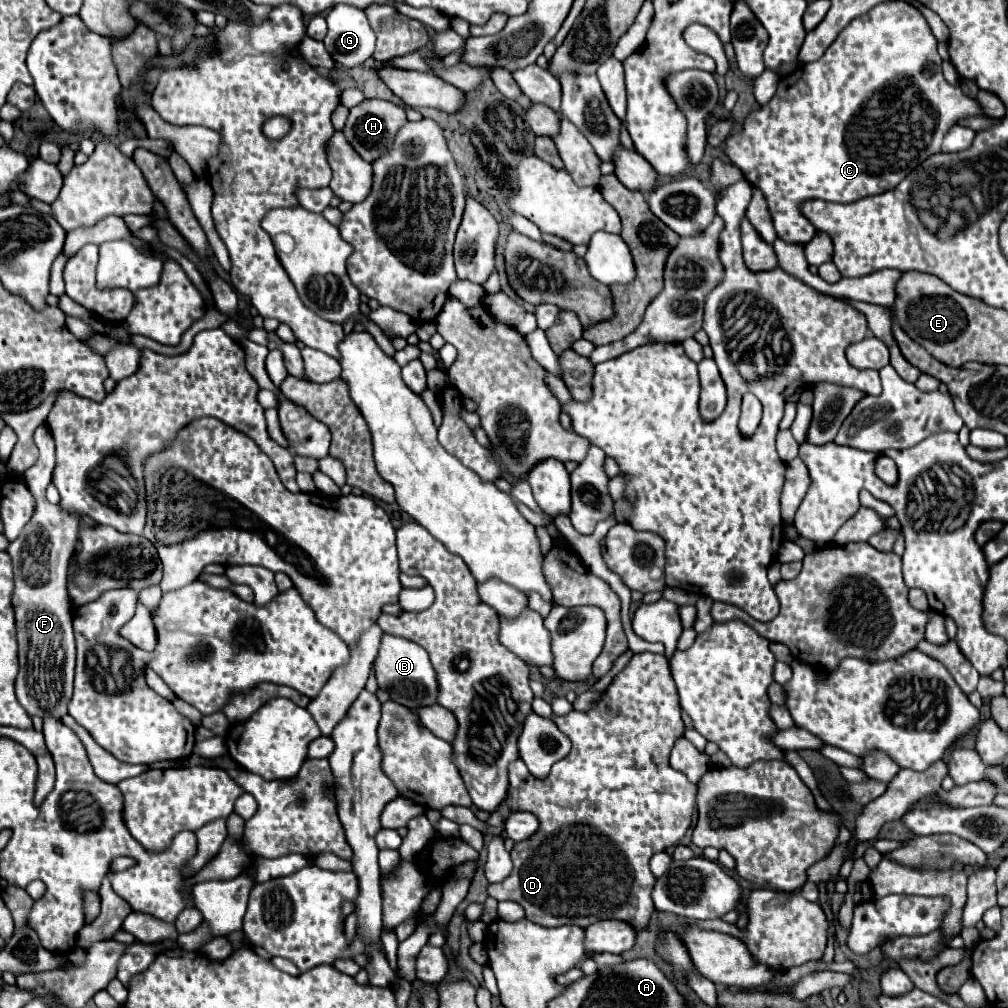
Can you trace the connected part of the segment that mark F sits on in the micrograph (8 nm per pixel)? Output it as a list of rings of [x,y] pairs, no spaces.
[[[40,425],[36,429],[36,447],[40,451],[38,461],[24,472],[25,483],[36,497],[36,513],[24,527],[20,537],[12,541],[6,551],[10,553],[14,567],[12,607],[16,615],[18,665],[20,665],[16,677],[16,697],[28,715],[36,717],[50,715],[54,719],[62,719],[62,715],[68,713],[66,705],[72,699],[76,661],[73,613],[68,601],[66,571],[78,543],[80,519],[78,515],[64,511],[60,505],[48,503],[48,499],[44,497],[46,487],[52,482],[56,465],[55,443],[46,425]]]

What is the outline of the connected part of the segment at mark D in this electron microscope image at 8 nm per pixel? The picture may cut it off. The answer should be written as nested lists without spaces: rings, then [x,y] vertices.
[[[636,653],[594,709],[570,711],[564,717],[552,715],[552,721],[568,735],[572,749],[544,779],[534,777],[522,759],[508,765],[508,809],[534,813],[540,827],[530,839],[514,845],[512,873],[504,881],[488,885],[488,895],[496,901],[520,903],[526,919],[542,927],[572,923],[586,929],[600,919],[618,919],[646,931],[654,913],[650,891],[656,883],[648,861],[654,853],[678,845],[692,823],[696,805],[696,785],[668,763],[674,741],[684,735],[678,691],[668,661],[656,653]]]

